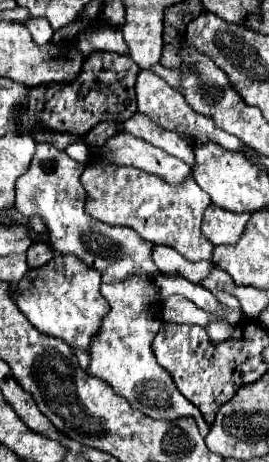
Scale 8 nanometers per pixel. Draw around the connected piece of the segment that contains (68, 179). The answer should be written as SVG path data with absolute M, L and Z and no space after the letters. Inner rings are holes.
M38 143L30 169L16 181L16 211L26 219L40 217L46 225L52 249L62 255L76 255L86 265L96 267L102 273L104 283L122 281L122 265L144 265L134 273L152 277L156 273L152 261L152 243L140 239L140 235L128 227L112 227L100 223L84 211L88 193L78 179L82 171L84 165L70 159L66 151L60 151L50 143Z

